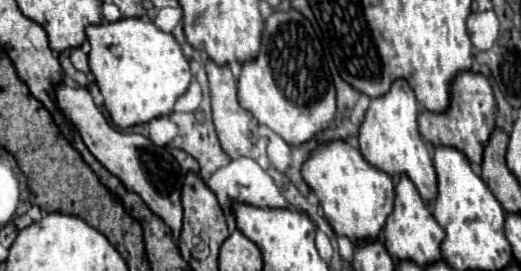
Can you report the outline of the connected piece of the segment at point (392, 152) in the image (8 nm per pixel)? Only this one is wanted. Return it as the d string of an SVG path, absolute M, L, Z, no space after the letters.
M397 78L391 84L391 90L383 94L383 98L373 98L369 102L363 122L359 124L357 140L361 154L369 164L373 164L375 168L387 174L407 174L417 186L423 200L429 202L437 196L437 176L427 144L417 128L417 114L419 114L419 106L411 86L407 84L407 80Z

